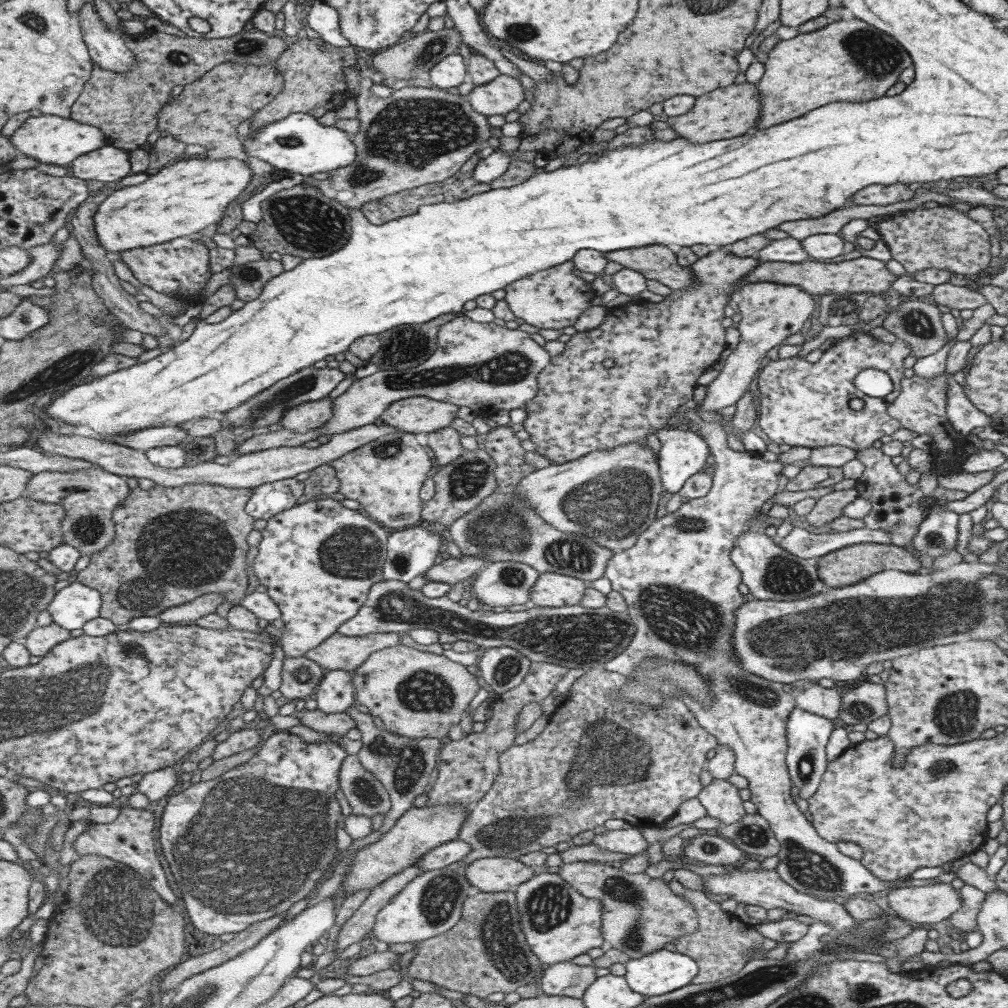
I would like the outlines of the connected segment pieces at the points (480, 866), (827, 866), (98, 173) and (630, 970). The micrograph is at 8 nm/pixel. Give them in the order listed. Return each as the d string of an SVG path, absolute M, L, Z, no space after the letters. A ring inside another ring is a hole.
M500 857L475 860L464 867L465 879L480 893L513 890L531 879L536 872L536 868L523 865L516 859Z
M736 404L722 408L720 412L717 412L717 414L719 414L719 419L717 419L717 421L711 421L709 424L701 424L700 430L696 431L696 433L701 435L701 438L705 440L705 444L707 444L707 448L715 461L714 471L711 474L712 485L707 491L707 494L698 499L689 499L688 502L681 504L675 512L667 513L662 518L649 521L649 527L639 534L636 538L635 544L633 544L631 548L618 553L613 553L610 556L603 576L609 580L611 590L618 592L623 597L626 604L625 611L629 615L635 630L629 644L618 654L618 656L609 660L609 662L605 662L605 665L598 664L597 668L601 668L607 672L621 673L623 676L629 676L635 669L641 668L641 663L645 664L645 660L667 660L667 662L677 662L677 664L683 664L683 666L699 668L697 672L708 684L712 700L710 700L708 704L698 704L698 702L695 702L692 698L690 698L690 696L688 696L688 694L684 694L680 688L674 688L675 696L677 696L677 698L681 698L681 702L693 713L697 724L717 739L716 744L724 744L734 752L734 773L747 780L748 785L746 788L750 792L749 800L755 805L756 813L767 821L770 831L774 834L776 841L779 843L780 847L776 855L779 861L777 862L777 867L774 870L777 871L779 877L783 879L783 882L789 884L789 886L791 886L796 892L814 897L818 900L833 901L837 900L837 898L846 899L849 896L853 897L859 894L864 896L887 889L897 889L899 886L905 886L903 881L901 881L901 878L889 882L881 882L881 880L873 878L873 876L860 864L859 861L853 860L841 854L837 850L836 843L830 843L829 841L823 840L823 838L816 833L813 825L809 822L809 820L803 817L803 813L801 813L796 804L791 800L792 786L784 758L786 755L786 748L788 747L786 741L787 719L789 713L796 707L793 693L785 693L783 691L783 684L781 684L780 681L765 680L763 677L757 676L756 674L744 672L744 670L739 667L739 661L735 659L735 654L732 654L730 640L732 637L732 626L734 625L733 612L735 612L735 610L737 610L737 608L739 608L744 602L743 597L739 594L739 591L737 591L737 586L741 584L740 572L735 568L735 565L729 558L729 551L732 549L734 540L739 535L742 535L743 532L749 532L749 525L754 522L754 519L757 520L756 513L759 512L759 508L763 506L765 500L775 494L774 492L777 490L777 480L779 480L780 476L779 471L784 467L783 464L780 464L777 460L774 462L763 461L759 454L751 454L747 451L735 452L733 450L729 450L726 445L726 435L723 431L723 426L732 422L735 408Z
M111 144L88 152L72 162L75 177L88 182L116 182L132 175L133 165L130 151Z
M657 949L624 964L629 991L645 997L660 996L690 983L696 976L696 962L677 951Z

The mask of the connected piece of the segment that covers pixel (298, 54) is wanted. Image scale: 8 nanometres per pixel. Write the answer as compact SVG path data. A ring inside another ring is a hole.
M323 38L293 39L288 50L277 59L279 72L283 74L283 90L273 102L263 106L255 116L251 116L249 130L257 132L269 123L283 120L293 113L305 113L317 118L341 108L349 100L349 84L345 80L345 68L356 66L357 56L353 46L337 48L327 44Z

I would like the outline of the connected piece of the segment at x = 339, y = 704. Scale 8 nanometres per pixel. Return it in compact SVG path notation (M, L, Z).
M327 671L315 695L317 708L322 711L328 713L346 711L357 702L353 672Z

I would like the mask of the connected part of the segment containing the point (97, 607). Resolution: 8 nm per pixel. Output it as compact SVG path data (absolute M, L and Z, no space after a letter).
M76 581L58 591L56 598L49 605L48 611L55 623L67 630L77 630L77 628L83 629L90 620L101 617L102 604L103 596L97 589Z

